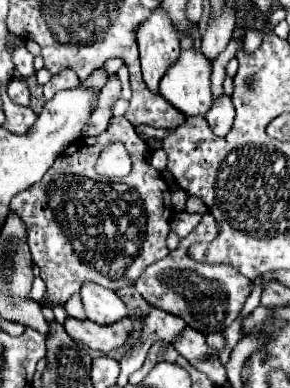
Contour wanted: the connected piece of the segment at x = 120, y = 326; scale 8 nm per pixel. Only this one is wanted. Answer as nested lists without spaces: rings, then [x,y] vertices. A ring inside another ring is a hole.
[[[66,317],[64,329],[74,341],[80,341],[90,349],[108,353],[126,343],[128,333],[132,331],[132,323],[130,319],[120,319],[110,325],[98,325],[98,323],[92,323],[90,319],[80,321],[74,317]]]

